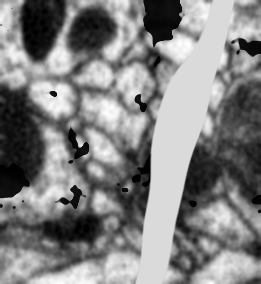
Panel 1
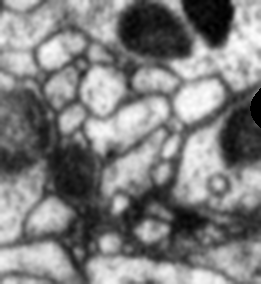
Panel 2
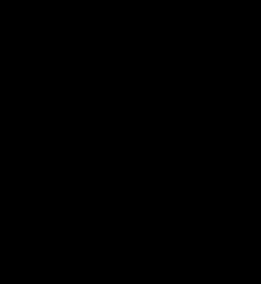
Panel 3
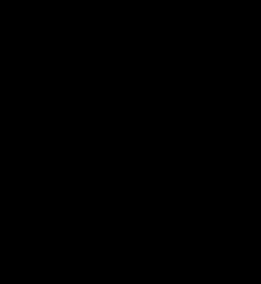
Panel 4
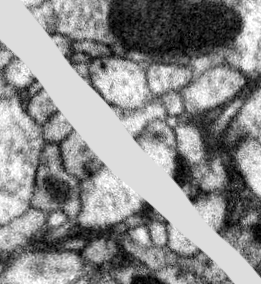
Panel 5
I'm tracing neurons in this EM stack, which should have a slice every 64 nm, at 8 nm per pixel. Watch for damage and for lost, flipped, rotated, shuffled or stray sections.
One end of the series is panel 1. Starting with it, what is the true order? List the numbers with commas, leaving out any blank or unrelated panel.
1, 2, 5

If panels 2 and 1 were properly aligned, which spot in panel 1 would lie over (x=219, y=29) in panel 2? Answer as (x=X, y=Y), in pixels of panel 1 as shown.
(x=32, y=26)

